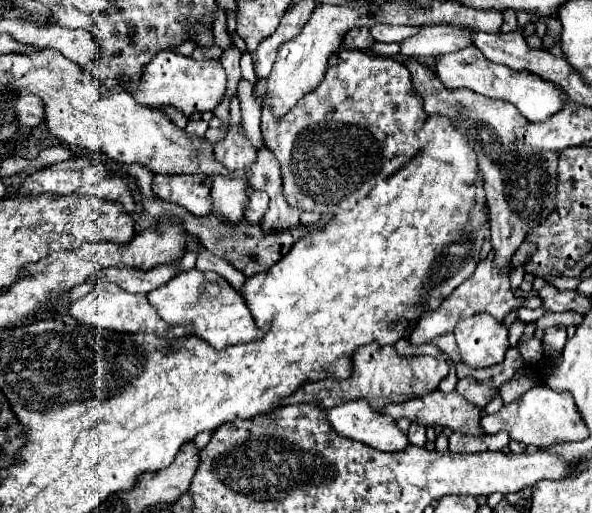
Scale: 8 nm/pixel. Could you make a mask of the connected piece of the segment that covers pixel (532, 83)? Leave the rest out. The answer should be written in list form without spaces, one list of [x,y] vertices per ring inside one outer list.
[[[468,46],[464,50],[442,54],[436,58],[436,72],[446,88],[470,88],[476,94],[498,98],[514,104],[522,116],[526,116],[530,122],[548,120],[552,114],[556,114],[562,108],[560,90],[558,86],[552,86],[552,82],[544,82],[544,78],[536,78],[534,74],[528,74],[526,70],[512,70],[504,64],[494,64],[476,50],[476,46]]]

